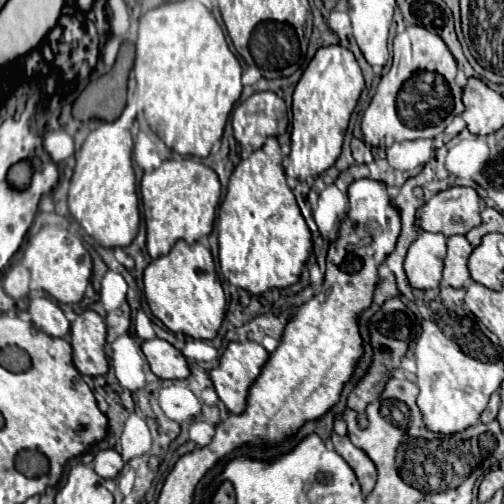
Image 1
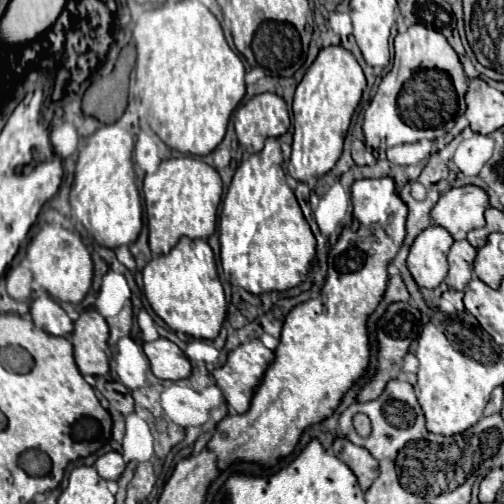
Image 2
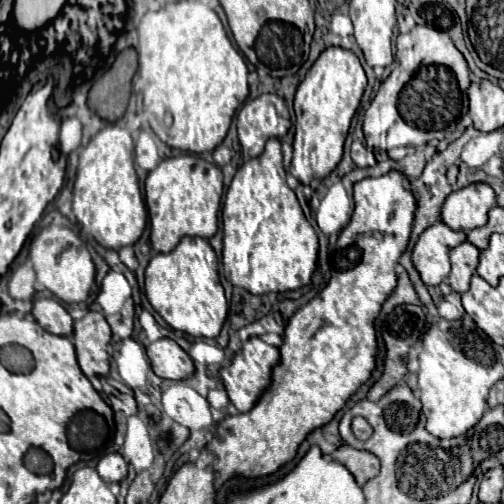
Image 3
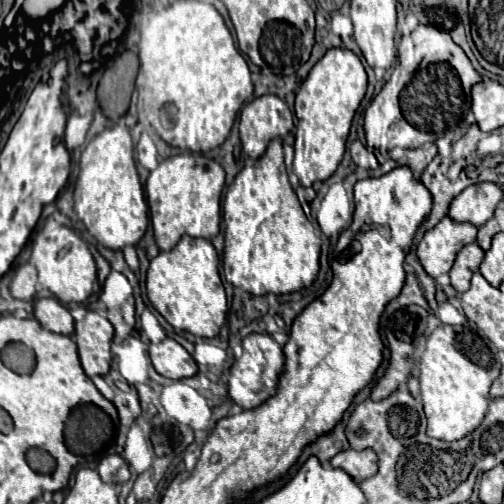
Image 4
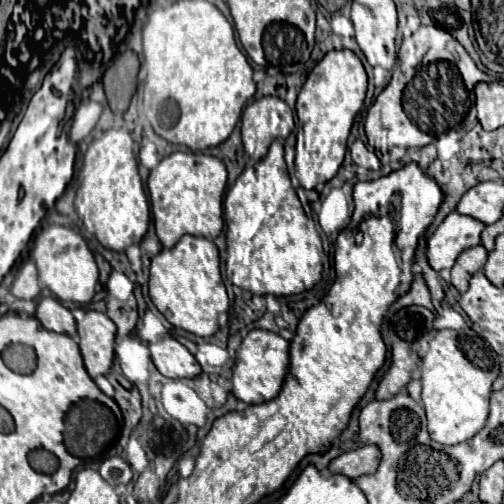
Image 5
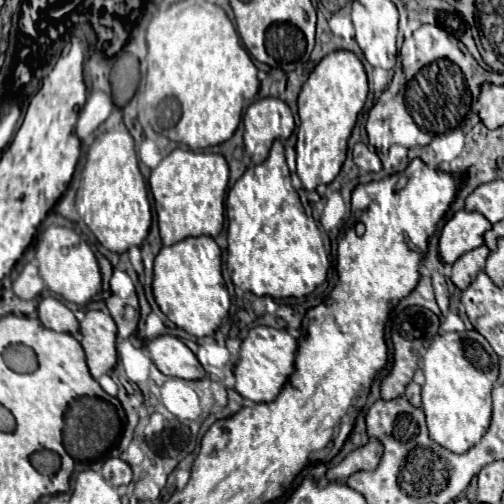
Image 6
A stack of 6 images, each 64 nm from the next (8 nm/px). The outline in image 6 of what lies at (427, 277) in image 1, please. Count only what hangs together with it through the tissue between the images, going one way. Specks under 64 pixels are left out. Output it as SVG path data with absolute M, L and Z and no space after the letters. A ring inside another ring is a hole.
M456 212L442 228L440 258L454 264L464 252L484 244L484 234L492 224L480 212Z

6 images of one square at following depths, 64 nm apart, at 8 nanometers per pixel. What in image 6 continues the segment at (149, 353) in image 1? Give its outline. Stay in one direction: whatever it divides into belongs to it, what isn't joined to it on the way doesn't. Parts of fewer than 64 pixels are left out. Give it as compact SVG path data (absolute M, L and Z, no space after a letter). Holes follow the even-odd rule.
M158 336L148 344L148 352L156 368L166 376L184 380L200 380L206 376L194 352L176 336Z

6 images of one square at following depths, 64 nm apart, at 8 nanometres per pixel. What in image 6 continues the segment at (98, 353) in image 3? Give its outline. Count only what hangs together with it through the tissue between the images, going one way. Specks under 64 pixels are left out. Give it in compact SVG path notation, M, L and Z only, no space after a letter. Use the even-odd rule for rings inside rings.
M88 310L86 318L80 322L80 332L90 374L94 378L108 374L118 360L116 322L110 314L104 314L100 310Z

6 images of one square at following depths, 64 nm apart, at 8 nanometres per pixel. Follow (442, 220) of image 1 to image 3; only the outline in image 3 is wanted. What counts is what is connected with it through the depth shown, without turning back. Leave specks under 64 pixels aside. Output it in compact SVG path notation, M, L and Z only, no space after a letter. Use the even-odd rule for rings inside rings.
M470 184L452 192L442 206L442 220L452 230L474 230L488 222L488 210L496 206L496 192L484 184Z

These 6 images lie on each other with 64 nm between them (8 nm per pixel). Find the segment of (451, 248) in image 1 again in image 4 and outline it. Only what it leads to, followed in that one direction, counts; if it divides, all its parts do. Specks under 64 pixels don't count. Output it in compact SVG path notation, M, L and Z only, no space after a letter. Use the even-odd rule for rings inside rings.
M468 244L458 252L454 266L450 270L450 278L452 278L452 286L460 294L470 288L470 278L474 272L478 272L482 260L484 260L484 250L478 244Z

